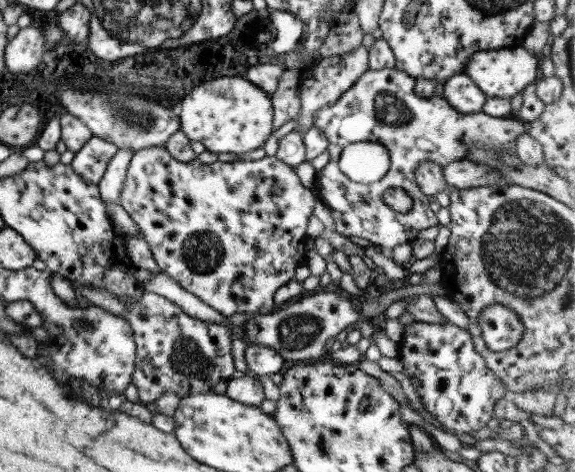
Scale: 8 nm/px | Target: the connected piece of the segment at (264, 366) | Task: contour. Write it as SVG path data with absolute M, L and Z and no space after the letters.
M249 344L245 350L247 369L257 375L272 376L288 365L287 361L273 348L261 344Z

